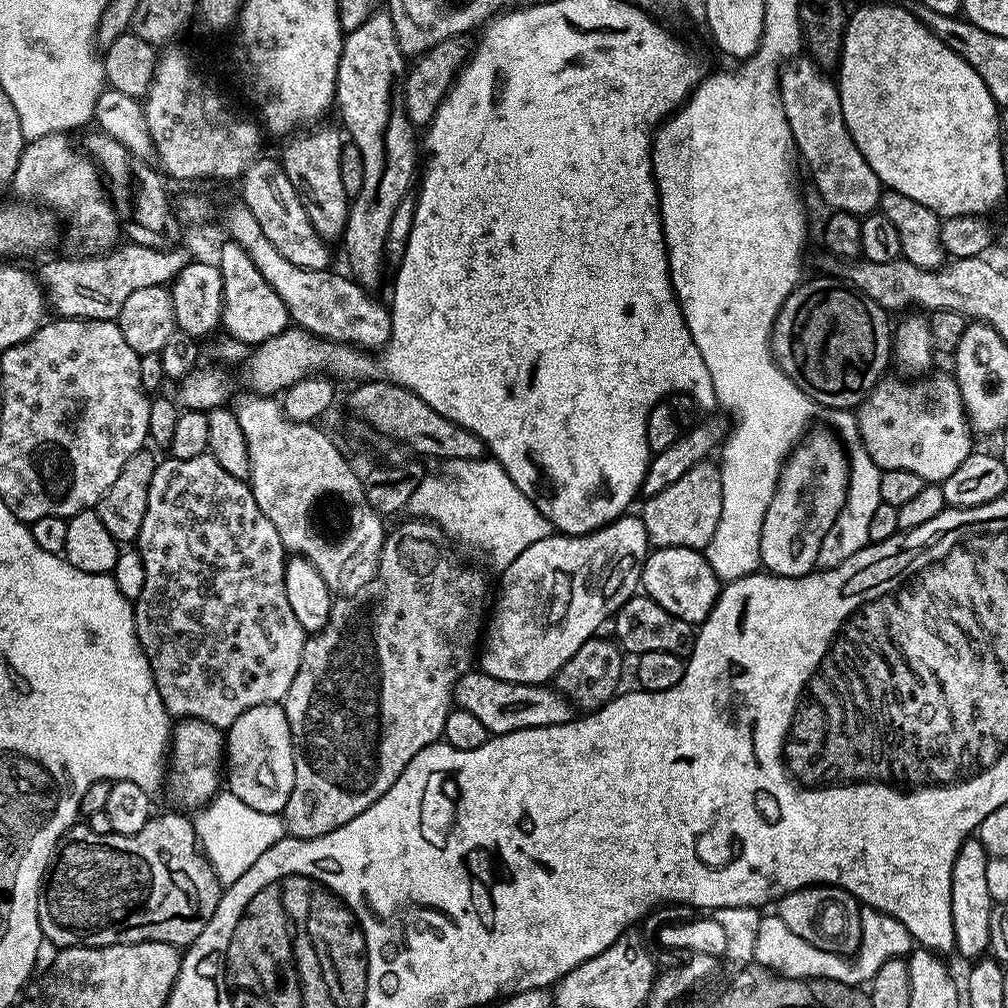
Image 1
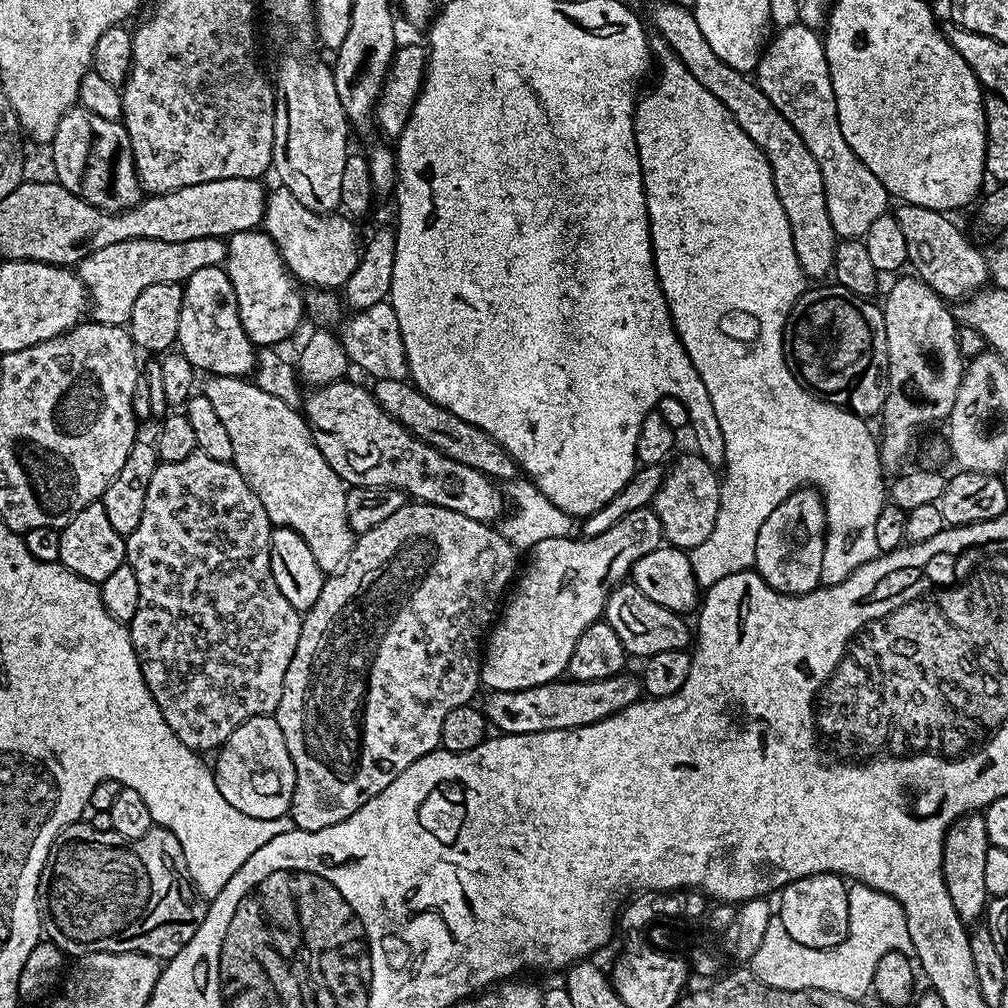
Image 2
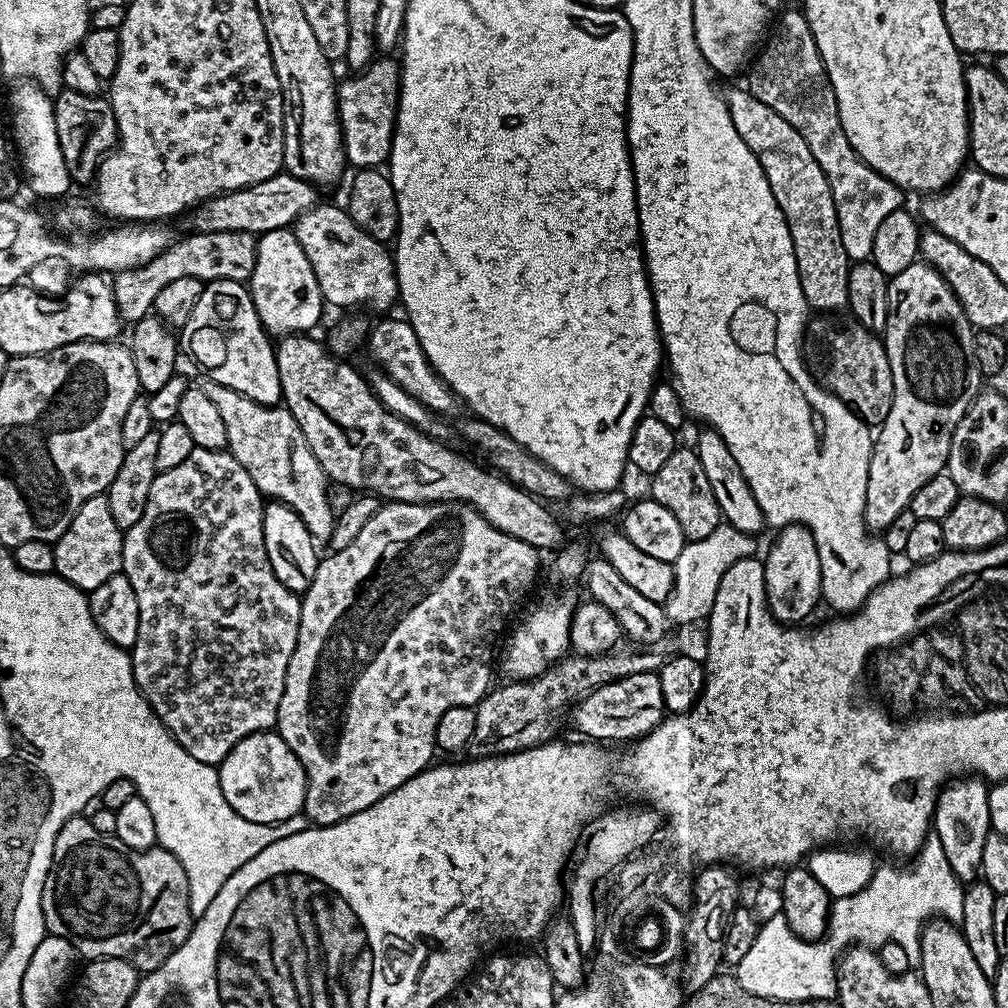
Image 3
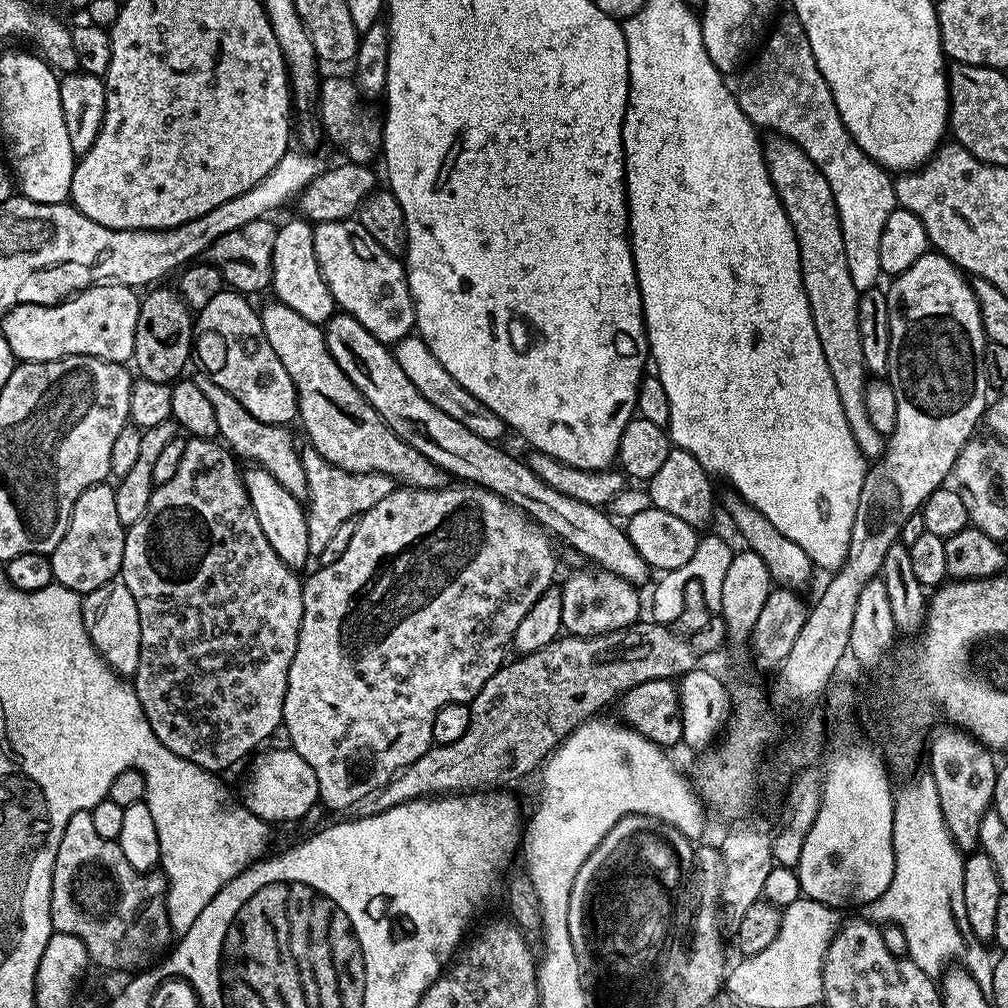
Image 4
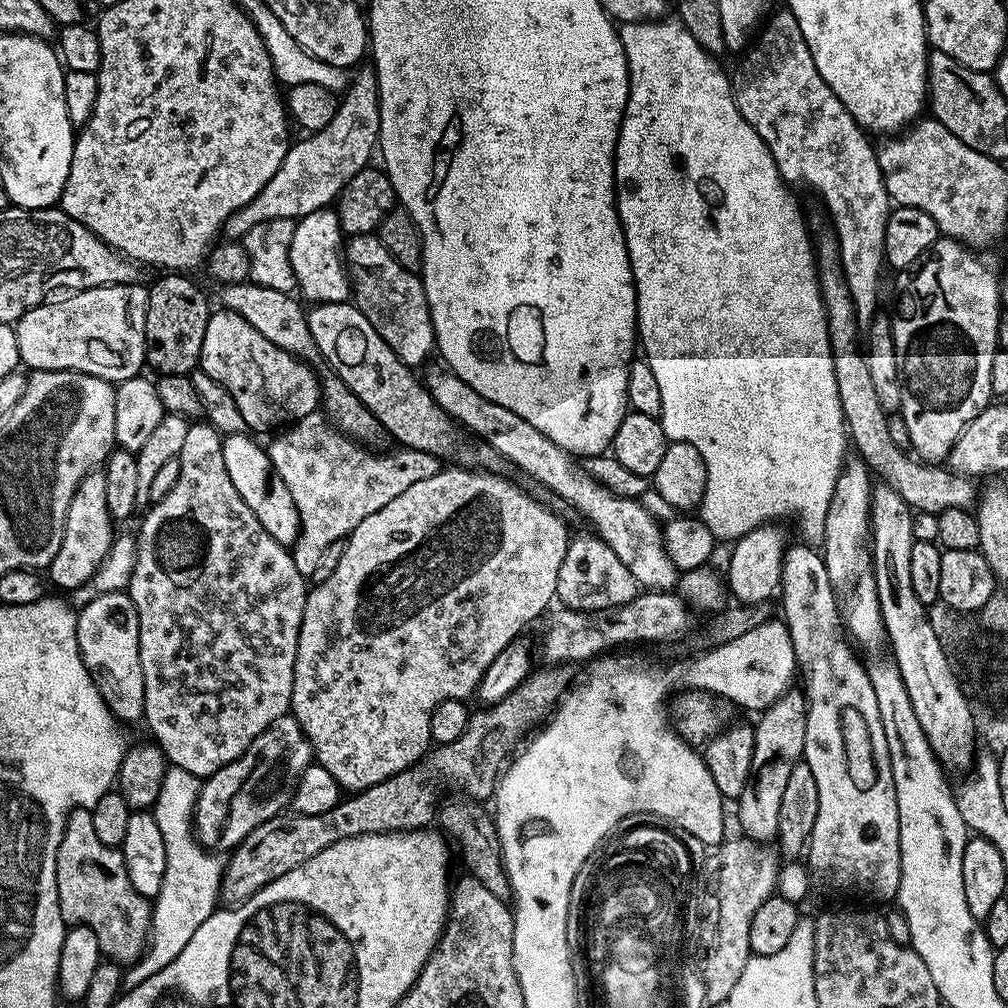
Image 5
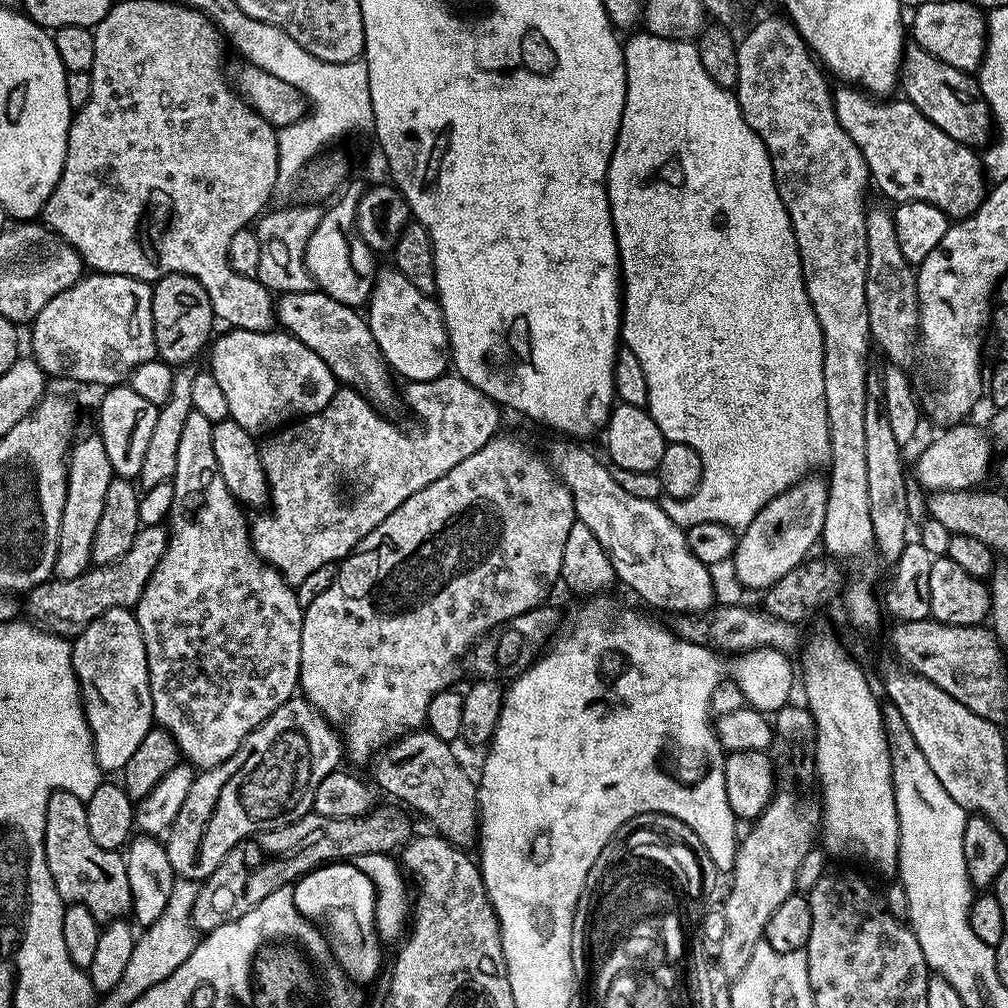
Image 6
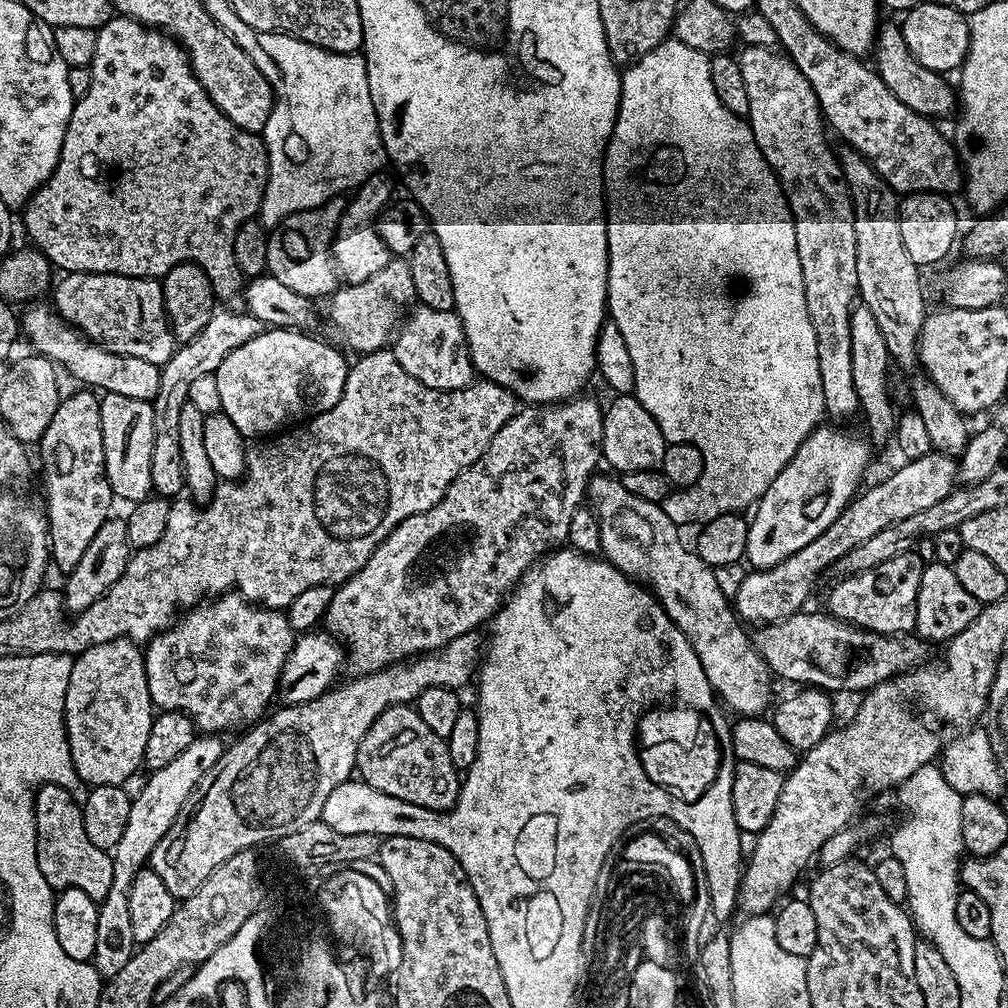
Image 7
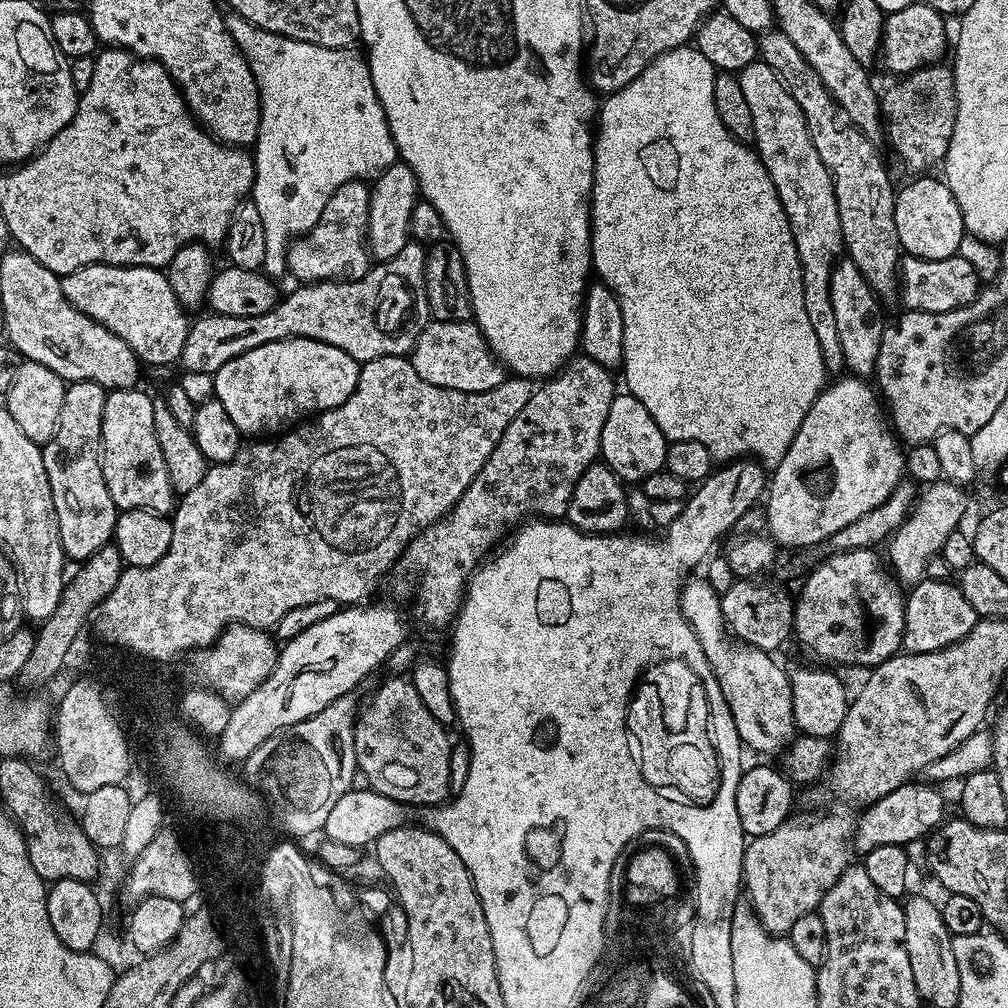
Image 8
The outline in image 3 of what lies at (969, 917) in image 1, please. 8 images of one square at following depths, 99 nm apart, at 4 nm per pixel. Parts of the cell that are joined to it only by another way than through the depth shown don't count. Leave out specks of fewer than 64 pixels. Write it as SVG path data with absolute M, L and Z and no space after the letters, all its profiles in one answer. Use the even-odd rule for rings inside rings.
M956 778L939 793L934 817L934 835L942 842L950 870L967 886L980 876L986 838L993 835L990 822L989 785L980 778Z

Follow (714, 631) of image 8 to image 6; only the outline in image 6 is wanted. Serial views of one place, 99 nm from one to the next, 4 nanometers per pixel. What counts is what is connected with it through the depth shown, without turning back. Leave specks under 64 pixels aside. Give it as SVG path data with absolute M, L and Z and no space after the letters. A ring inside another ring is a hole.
M560 438L557 444L552 444L546 451L547 459L557 476L560 477L570 494L574 498L574 510L577 521L590 530L594 530L594 538L602 542L606 554L612 560L616 571L616 579L622 585L625 584L632 592L637 592L652 608L661 608L671 614L704 614L713 607L709 565L698 562L688 545L688 537L685 529L679 528L665 512L660 509L659 503L646 498L634 498L627 490L622 490L618 482L614 482L612 468L603 459L599 460L592 452L583 448L583 443L567 442Z

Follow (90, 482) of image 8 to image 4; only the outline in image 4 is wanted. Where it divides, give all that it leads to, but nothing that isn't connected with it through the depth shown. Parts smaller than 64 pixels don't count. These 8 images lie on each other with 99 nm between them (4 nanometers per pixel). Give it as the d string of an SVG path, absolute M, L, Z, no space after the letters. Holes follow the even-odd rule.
M108 482L82 490L78 502L74 502L72 507L70 526L66 526L62 542L58 542L58 546L50 554L52 579L55 583L87 594L119 577L126 525L118 522L114 503L115 493L115 487Z

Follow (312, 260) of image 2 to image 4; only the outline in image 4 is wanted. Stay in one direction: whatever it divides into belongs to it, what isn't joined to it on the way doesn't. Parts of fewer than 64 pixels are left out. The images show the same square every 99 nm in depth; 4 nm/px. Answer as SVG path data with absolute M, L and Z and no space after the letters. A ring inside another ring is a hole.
M359 219L316 224L312 237L322 278L326 278L326 286L330 286L330 294L334 294L334 302L341 313L362 322L374 338L389 346L395 346L402 338L413 335L416 311L405 265L374 242Z

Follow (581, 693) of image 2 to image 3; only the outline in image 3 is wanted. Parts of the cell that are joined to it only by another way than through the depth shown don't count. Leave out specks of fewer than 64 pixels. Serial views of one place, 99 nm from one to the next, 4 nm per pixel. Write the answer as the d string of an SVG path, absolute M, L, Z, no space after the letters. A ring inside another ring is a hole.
M656 672L630 674L626 678L618 678L606 686L600 686L587 698L573 704L570 709L573 726L584 735L581 737L592 742L608 742L604 740L635 742L658 727L665 715L662 682Z

